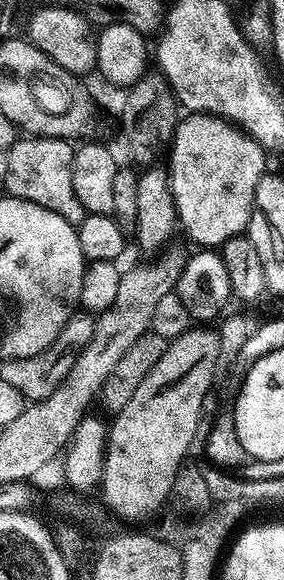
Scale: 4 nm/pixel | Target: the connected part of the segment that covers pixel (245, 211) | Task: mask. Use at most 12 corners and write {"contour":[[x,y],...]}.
{"contour":[[189,112],[170,137],[179,228],[200,247],[241,236],[266,150]]}

